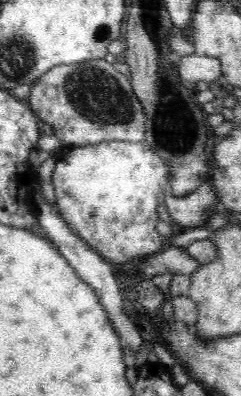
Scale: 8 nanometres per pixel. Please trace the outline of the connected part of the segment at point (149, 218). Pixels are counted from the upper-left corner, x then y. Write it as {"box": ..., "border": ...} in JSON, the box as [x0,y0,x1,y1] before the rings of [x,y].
{"box":[53,141,171,264],"border":[[[104,141],[91,145],[73,146],[57,157],[55,169],[53,171],[53,184],[55,188],[56,206],[58,207],[61,216],[64,217],[68,227],[72,229],[74,234],[86,241],[93,249],[101,254],[102,257],[110,263],[126,264],[140,257],[151,256],[152,253],[160,251],[166,247],[166,239],[158,233],[156,224],[158,224],[158,206],[164,202],[166,192],[171,192],[170,188],[170,169],[166,165],[164,159],[156,156],[156,152],[148,146],[145,141],[142,142],[128,142],[128,141]]]}

